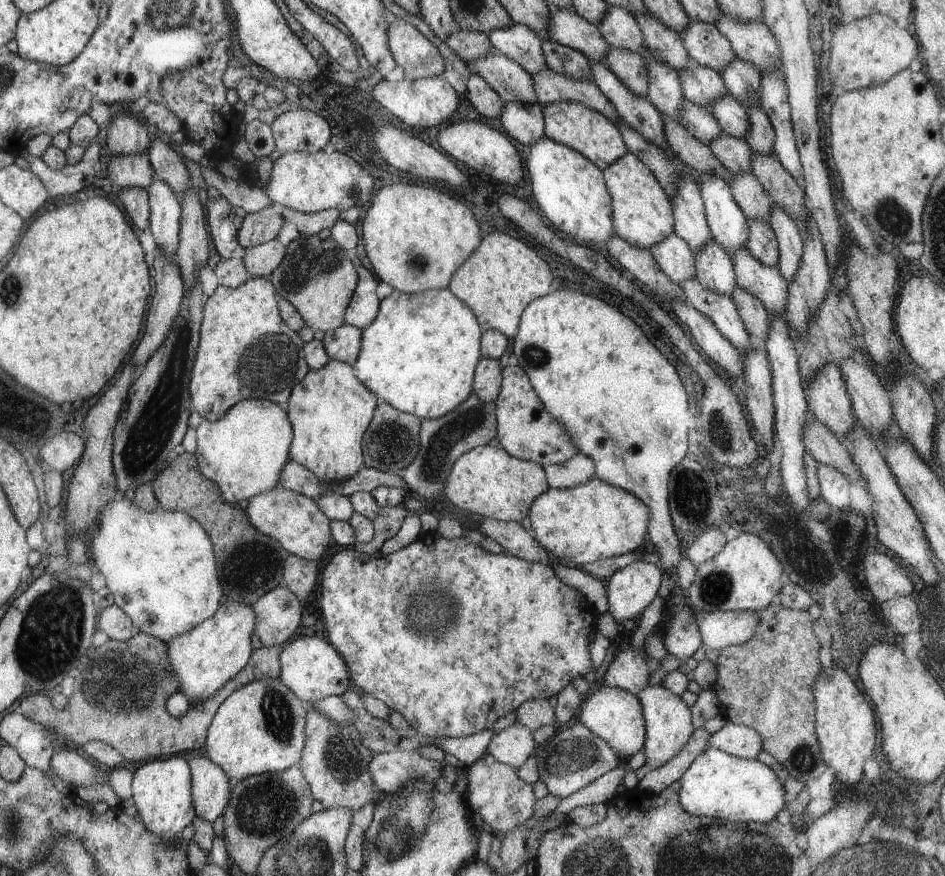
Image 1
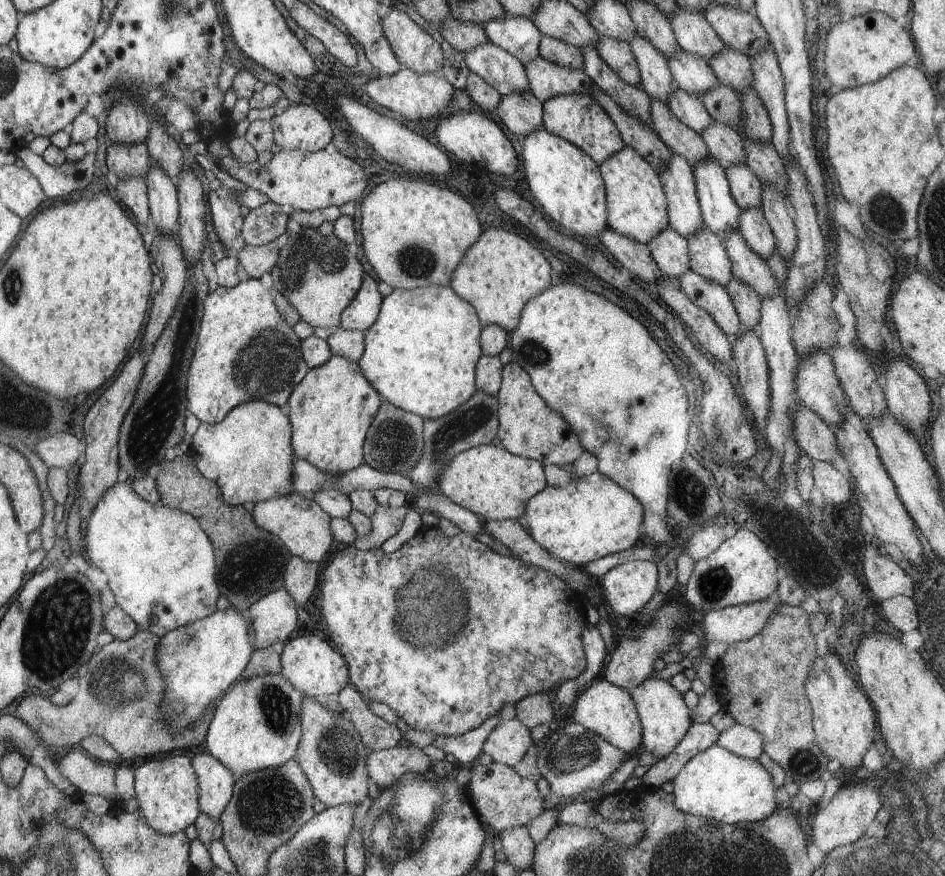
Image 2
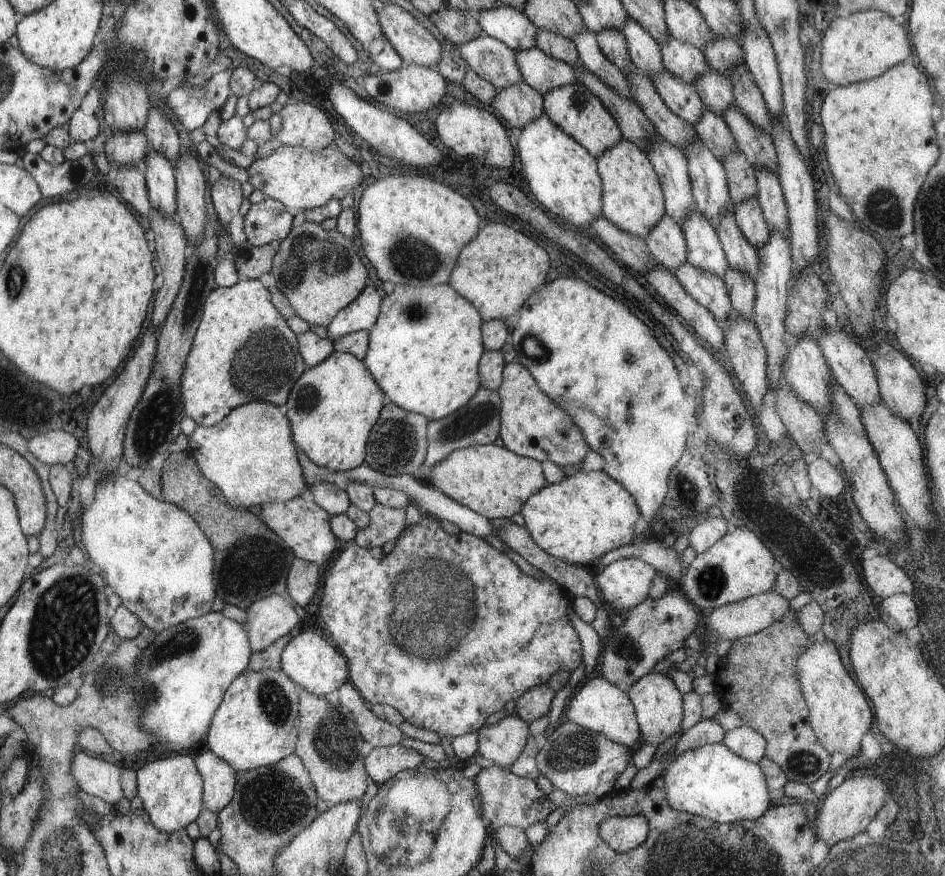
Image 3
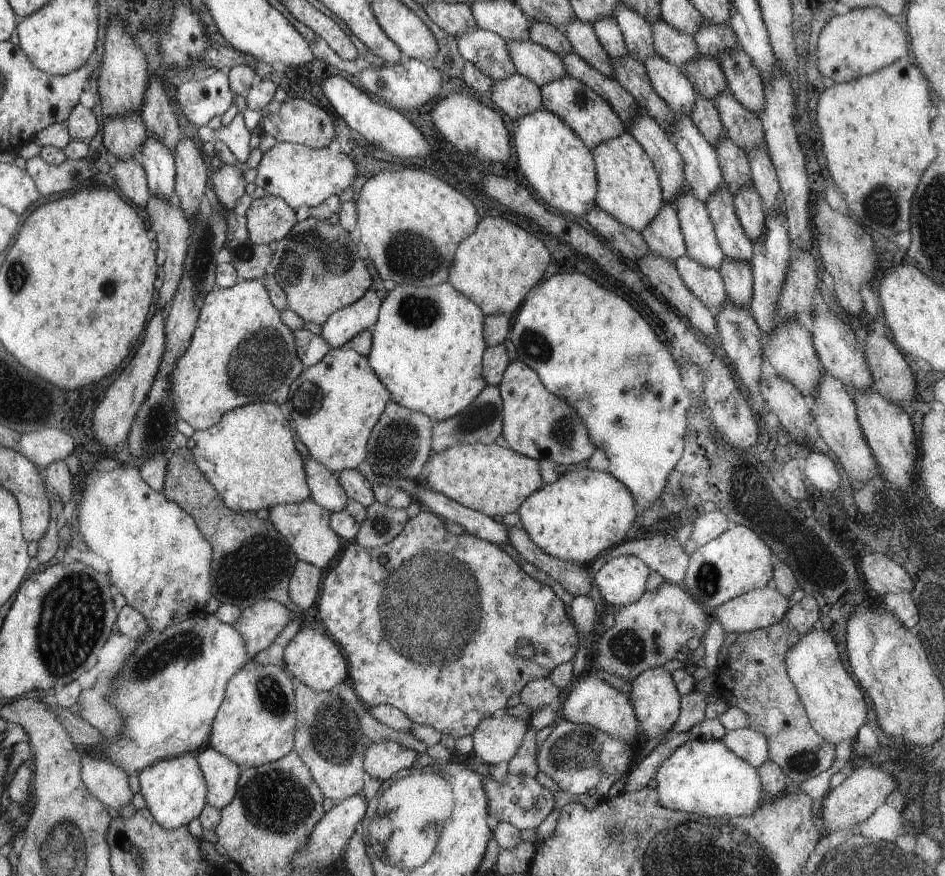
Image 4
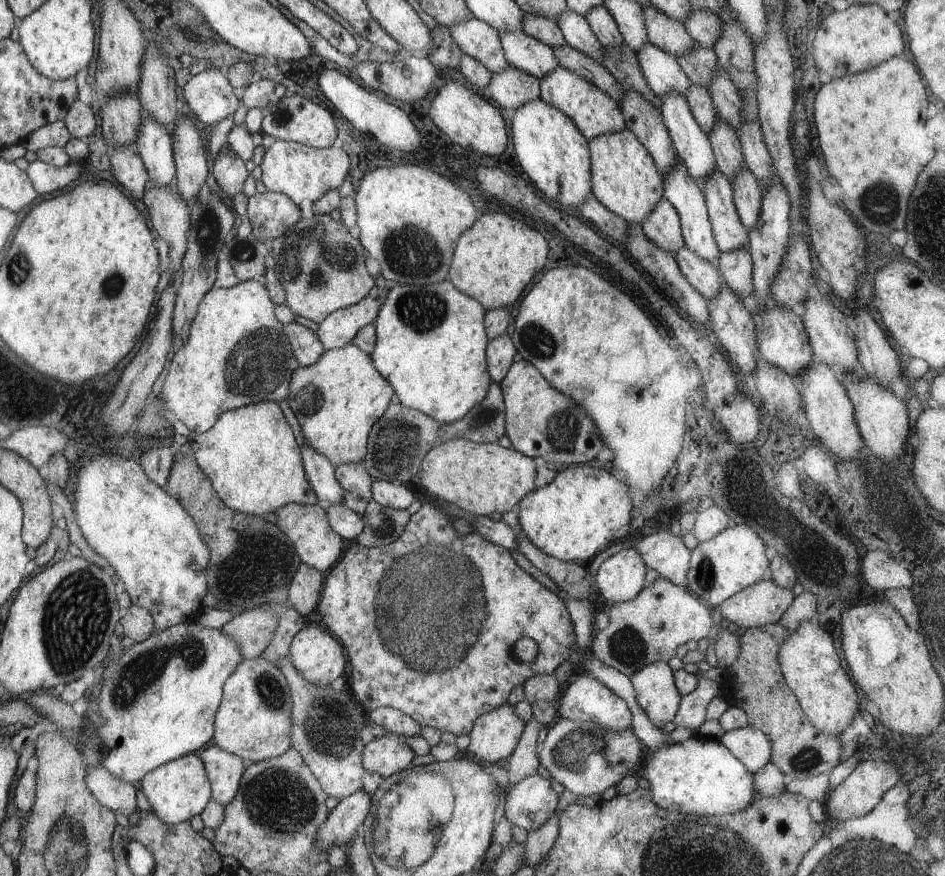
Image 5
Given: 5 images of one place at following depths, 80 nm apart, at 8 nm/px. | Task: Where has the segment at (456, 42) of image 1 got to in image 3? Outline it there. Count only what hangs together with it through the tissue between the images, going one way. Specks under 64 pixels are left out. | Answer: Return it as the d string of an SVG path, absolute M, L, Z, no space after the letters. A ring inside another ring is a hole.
M444 8L429 17L435 22L440 34L459 47L478 38L482 32L478 22L479 14L476 11L455 11Z

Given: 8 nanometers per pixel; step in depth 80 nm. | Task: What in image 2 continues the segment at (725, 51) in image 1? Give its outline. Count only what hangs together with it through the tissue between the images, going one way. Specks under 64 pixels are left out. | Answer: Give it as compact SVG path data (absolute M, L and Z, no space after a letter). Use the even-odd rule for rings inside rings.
M677 6L673 16L668 18L680 49L708 62L727 48L702 13L688 12Z

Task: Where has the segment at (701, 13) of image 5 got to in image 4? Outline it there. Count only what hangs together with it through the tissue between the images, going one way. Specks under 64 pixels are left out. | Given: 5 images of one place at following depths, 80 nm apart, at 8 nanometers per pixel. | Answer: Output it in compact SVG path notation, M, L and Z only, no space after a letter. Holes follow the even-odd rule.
M704 19L702 26L694 34L698 53L708 58L716 58L736 46L737 38L728 24L710 24Z

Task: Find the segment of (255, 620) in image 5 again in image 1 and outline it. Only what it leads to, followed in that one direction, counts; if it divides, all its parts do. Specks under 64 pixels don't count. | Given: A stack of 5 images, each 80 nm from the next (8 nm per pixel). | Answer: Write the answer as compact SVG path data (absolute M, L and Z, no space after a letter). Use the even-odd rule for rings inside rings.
M286 586L274 587L252 605L257 615L256 634L264 647L288 643L303 618L300 599Z

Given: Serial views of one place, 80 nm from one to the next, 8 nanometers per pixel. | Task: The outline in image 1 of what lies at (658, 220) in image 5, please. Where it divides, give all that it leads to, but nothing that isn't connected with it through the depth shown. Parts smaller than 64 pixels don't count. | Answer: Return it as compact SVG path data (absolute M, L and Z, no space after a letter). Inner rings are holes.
M676 233L667 236L650 250L659 269L677 285L688 279L694 279L695 254L693 250Z

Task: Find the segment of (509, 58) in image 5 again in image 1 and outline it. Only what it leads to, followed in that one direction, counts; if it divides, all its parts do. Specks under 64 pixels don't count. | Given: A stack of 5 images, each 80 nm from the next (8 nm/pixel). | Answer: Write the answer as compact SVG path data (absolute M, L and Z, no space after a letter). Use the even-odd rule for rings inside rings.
M546 66L532 78L538 100L542 106L562 101L580 103L598 111L617 127L619 126L620 116L615 106L605 98L594 82L589 83L582 79L574 80L565 74L558 74Z

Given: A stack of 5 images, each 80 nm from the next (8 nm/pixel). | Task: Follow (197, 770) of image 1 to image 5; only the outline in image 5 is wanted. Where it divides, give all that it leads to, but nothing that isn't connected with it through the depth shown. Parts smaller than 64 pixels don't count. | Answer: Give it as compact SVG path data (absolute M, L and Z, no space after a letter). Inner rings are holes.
M210 746L200 756L212 786L212 799L229 805L240 792L241 778L247 768L244 760L220 747Z

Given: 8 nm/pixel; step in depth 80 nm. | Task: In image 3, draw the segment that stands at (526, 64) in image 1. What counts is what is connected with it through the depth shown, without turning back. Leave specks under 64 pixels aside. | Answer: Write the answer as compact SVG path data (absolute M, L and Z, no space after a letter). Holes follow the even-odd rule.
M500 4L495 9L478 12L481 30L513 51L536 47L538 29L520 9Z

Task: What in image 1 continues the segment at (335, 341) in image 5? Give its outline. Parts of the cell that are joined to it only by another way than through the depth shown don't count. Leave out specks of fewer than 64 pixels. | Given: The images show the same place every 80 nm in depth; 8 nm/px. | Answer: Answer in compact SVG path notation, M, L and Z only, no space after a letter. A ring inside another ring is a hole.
M357 264L358 282L344 311L346 325L365 329L375 318L379 309L380 300L376 295L378 282L374 274L363 265Z

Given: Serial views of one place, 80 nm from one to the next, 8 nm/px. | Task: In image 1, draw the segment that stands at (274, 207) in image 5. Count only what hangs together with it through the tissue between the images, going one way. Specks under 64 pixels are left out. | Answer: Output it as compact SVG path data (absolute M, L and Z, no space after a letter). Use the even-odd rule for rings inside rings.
M271 206L255 213L247 213L242 226L237 229L237 241L245 249L266 243L278 236L284 223L280 213Z

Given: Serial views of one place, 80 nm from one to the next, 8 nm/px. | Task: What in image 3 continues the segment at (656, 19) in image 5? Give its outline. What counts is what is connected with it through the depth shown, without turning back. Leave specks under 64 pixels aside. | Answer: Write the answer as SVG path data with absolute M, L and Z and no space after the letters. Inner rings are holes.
M672 35L661 46L665 70L691 84L701 77L706 70L705 54L690 43L680 42Z

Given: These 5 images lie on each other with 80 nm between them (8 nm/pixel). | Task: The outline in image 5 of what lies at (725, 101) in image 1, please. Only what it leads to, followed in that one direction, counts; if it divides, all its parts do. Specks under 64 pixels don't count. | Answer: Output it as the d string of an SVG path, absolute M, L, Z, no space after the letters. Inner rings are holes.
M695 43L677 57L677 62L691 84L708 89L717 70L717 57L712 48L702 48Z

